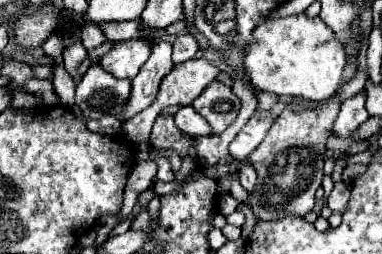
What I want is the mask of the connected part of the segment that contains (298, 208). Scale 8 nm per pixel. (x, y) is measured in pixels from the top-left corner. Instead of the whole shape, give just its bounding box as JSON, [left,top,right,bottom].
[243,96,341,220]

